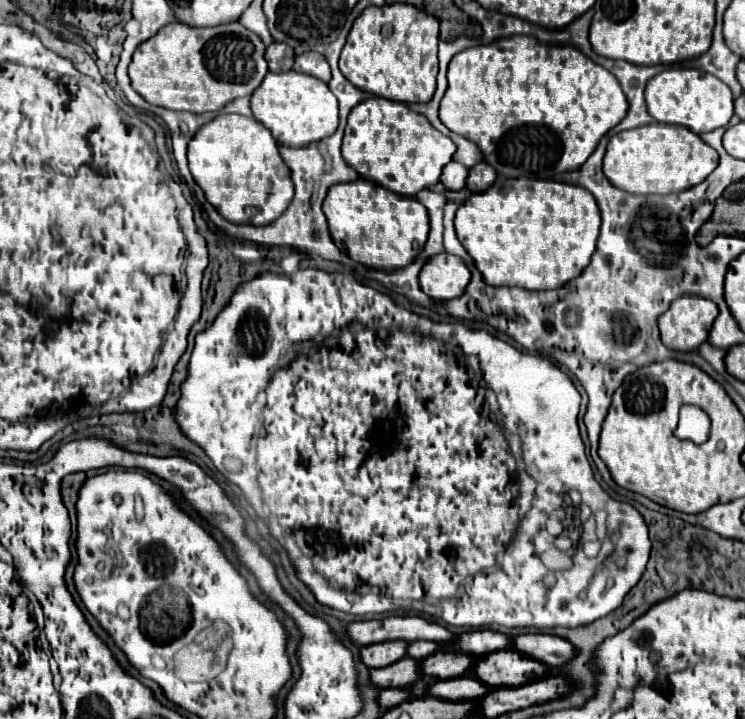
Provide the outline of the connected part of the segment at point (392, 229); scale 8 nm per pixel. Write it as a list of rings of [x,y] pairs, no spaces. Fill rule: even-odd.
[[[367,179],[333,185],[323,201],[323,213],[335,245],[345,247],[353,261],[373,269],[395,271],[411,265],[423,251],[429,233],[427,209],[413,197],[399,197]]]

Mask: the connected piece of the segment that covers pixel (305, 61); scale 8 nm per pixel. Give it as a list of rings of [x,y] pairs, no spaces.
[[[309,51],[309,53],[303,53],[303,55],[295,57],[293,71],[313,75],[313,77],[325,81],[325,83],[331,79],[331,69],[329,69],[325,57],[319,55],[319,53],[315,53],[315,51]]]

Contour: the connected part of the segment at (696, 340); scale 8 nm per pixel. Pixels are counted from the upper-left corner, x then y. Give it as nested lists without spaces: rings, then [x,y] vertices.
[[[703,297],[675,299],[657,319],[663,345],[673,351],[697,351],[707,341],[717,313],[717,305]]]

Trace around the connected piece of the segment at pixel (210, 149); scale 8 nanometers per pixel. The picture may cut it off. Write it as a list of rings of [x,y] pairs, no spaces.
[[[217,115],[191,139],[187,159],[205,199],[231,223],[271,225],[293,199],[291,171],[279,155],[277,141],[253,117]]]

